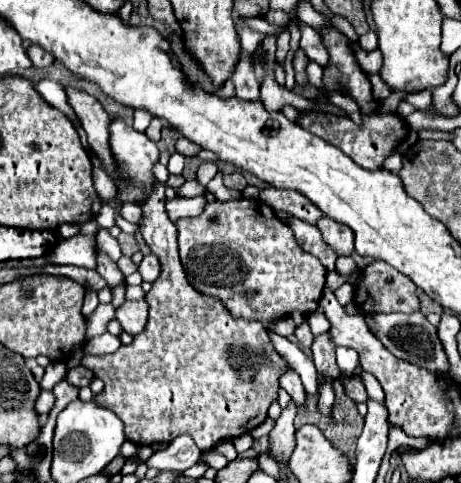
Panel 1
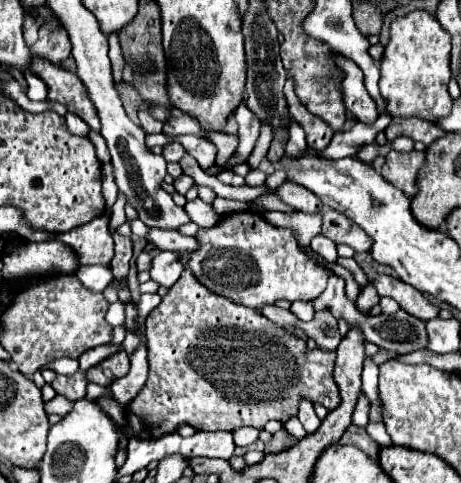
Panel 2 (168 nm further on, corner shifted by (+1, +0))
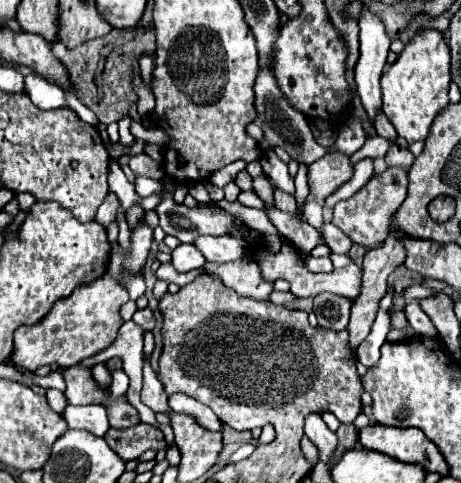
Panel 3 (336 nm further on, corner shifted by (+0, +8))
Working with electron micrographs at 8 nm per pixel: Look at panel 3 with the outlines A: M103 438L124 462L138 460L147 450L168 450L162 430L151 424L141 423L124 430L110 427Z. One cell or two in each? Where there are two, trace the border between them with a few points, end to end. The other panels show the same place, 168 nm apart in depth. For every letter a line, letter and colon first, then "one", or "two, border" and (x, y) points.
A: one

